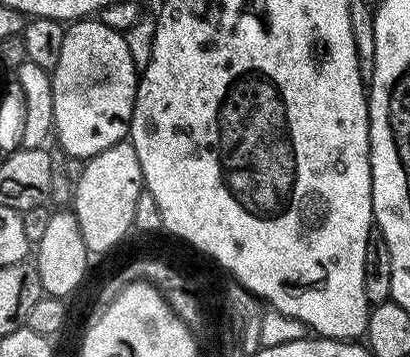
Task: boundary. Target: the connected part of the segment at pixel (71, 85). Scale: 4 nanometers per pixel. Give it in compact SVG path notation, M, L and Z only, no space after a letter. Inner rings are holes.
M78 20L72 23L72 25L66 29L65 35L63 36L63 48L59 51L59 64L51 72L51 77L53 79L53 107L55 108L53 134L55 135L56 145L61 146L69 157L88 160L94 158L99 152L111 148L117 142L126 141L129 133L129 125L131 124L131 116L133 115L135 96L137 95L139 71L136 64L131 60L131 51L127 49L127 40L122 31L116 30L115 28L107 28L107 24L103 24L99 20Z

